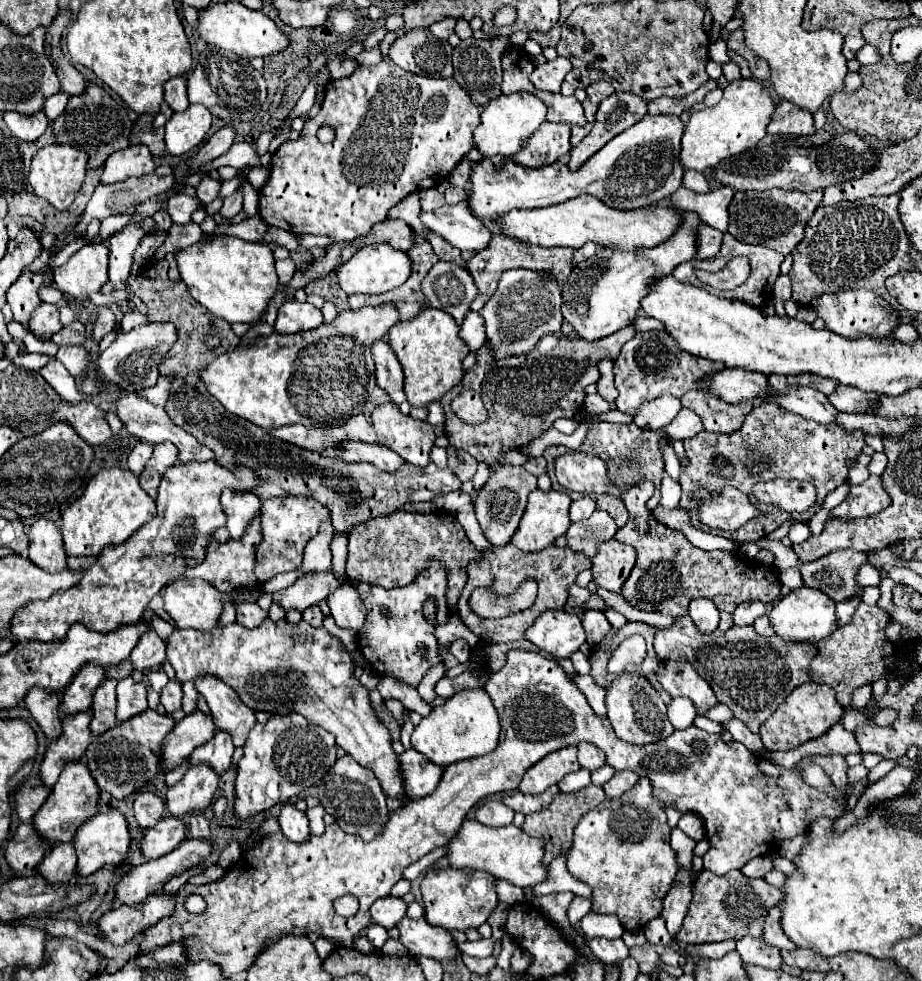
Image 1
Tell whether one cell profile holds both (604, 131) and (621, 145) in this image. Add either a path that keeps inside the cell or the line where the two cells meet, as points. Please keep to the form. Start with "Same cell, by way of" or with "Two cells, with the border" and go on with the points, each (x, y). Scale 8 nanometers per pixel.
Two cells, with the border (583, 165), (618, 134), (624, 133), (624, 130), (636, 125), (636, 122), (639, 122), (646, 114)

